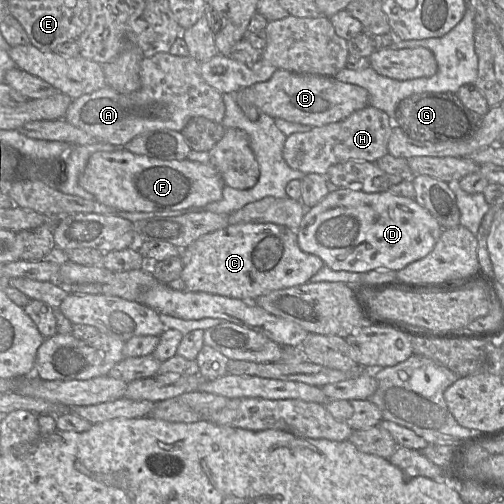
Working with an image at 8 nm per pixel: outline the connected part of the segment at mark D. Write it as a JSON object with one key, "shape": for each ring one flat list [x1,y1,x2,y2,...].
{"shape":[[338,188,307,209,296,230,298,245,322,259,335,271,355,273,371,270,399,271,427,256,443,228,415,199,397,196,390,190,365,193,358,188]]}

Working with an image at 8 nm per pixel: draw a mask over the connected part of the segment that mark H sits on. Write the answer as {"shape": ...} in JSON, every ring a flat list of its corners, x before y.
{"shape":[[371,105,355,111,349,117,328,125,313,127,310,131,287,136,283,158,288,166,304,174,327,175,333,165,349,160,365,160,376,163,388,154,388,141,393,128,391,118]]}

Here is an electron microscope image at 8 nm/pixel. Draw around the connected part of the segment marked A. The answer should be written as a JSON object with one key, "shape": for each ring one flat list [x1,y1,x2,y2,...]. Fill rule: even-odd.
{"shape":[[167,52,144,57,141,61,140,77,141,87,135,92,121,94,107,85,74,99,63,119,94,136,98,142,114,146,124,146,133,138,154,130,168,129,181,132,187,122,194,117,204,117,217,124,222,122,225,115,223,94,207,84,201,74,201,63,190,55,180,57]]}

